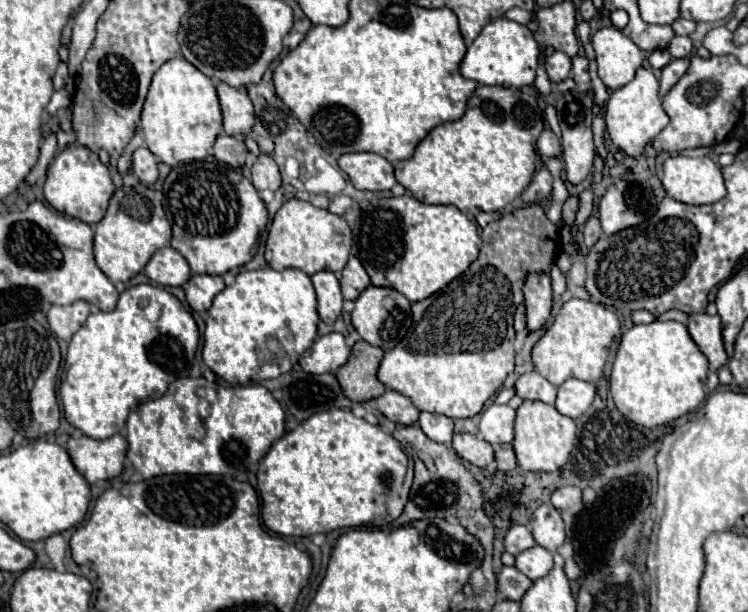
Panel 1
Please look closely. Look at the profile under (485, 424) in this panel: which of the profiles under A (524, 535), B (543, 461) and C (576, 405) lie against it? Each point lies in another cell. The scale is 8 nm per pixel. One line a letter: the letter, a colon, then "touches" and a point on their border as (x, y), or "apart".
A: apart
B: touches (513, 426)
C: apart

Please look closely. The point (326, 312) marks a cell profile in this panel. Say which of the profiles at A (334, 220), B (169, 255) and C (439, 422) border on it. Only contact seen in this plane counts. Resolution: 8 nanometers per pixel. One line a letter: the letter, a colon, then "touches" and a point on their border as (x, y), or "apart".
A: touches (328, 270)
B: apart
C: apart

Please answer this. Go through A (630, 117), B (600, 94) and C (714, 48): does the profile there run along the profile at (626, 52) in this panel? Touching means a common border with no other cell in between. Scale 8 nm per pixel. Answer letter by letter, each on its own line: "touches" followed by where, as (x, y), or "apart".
A: touches (627, 83)
B: touches (600, 77)
C: apart

